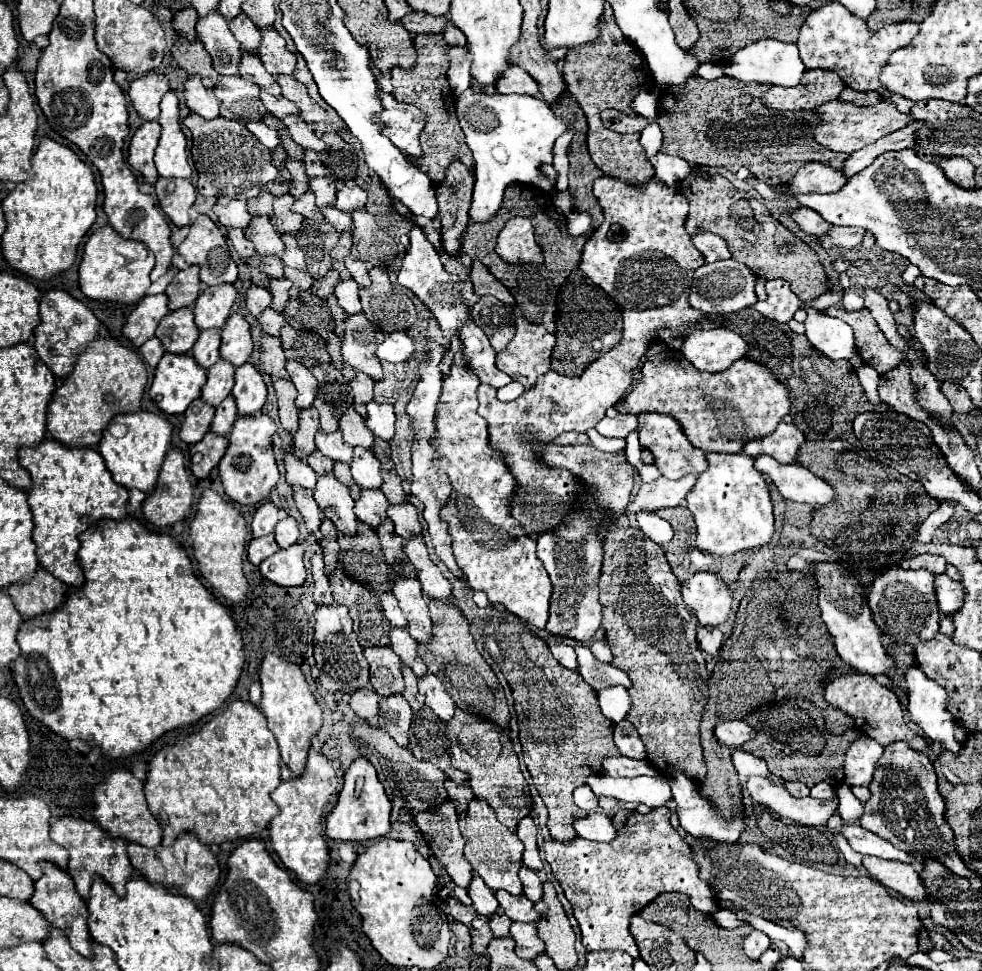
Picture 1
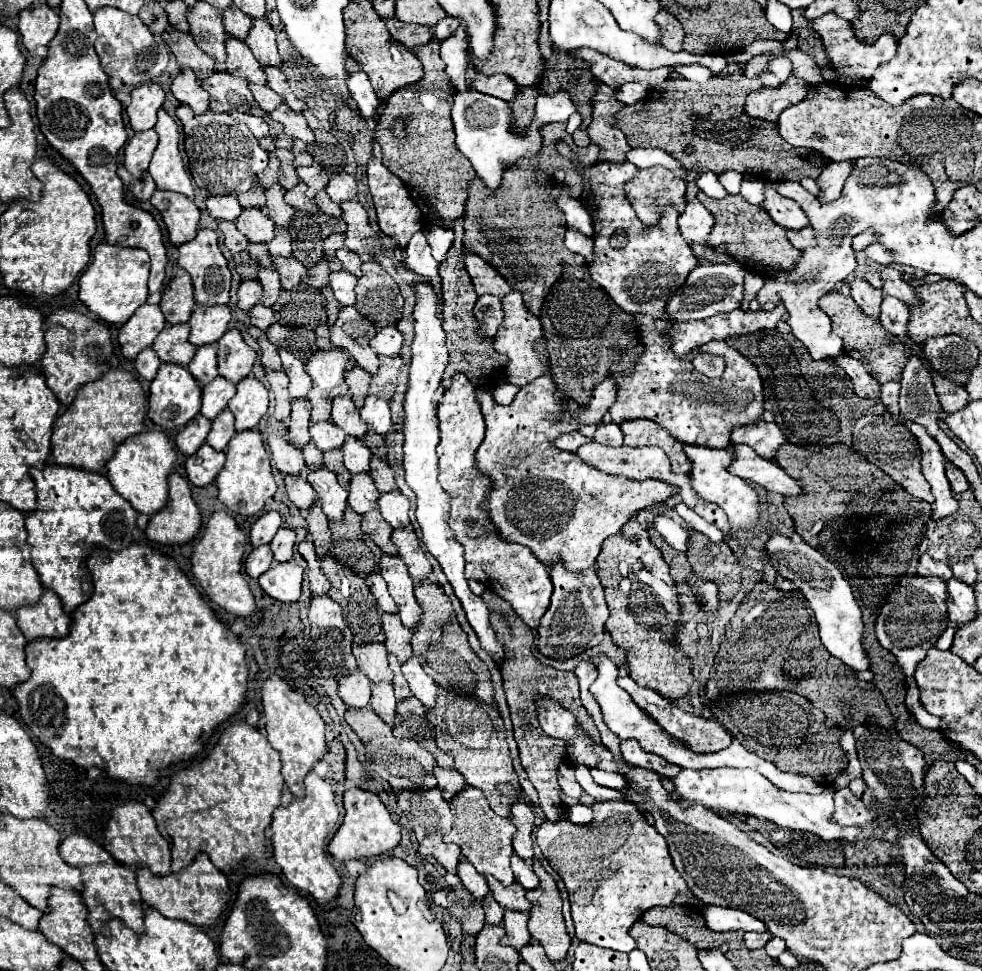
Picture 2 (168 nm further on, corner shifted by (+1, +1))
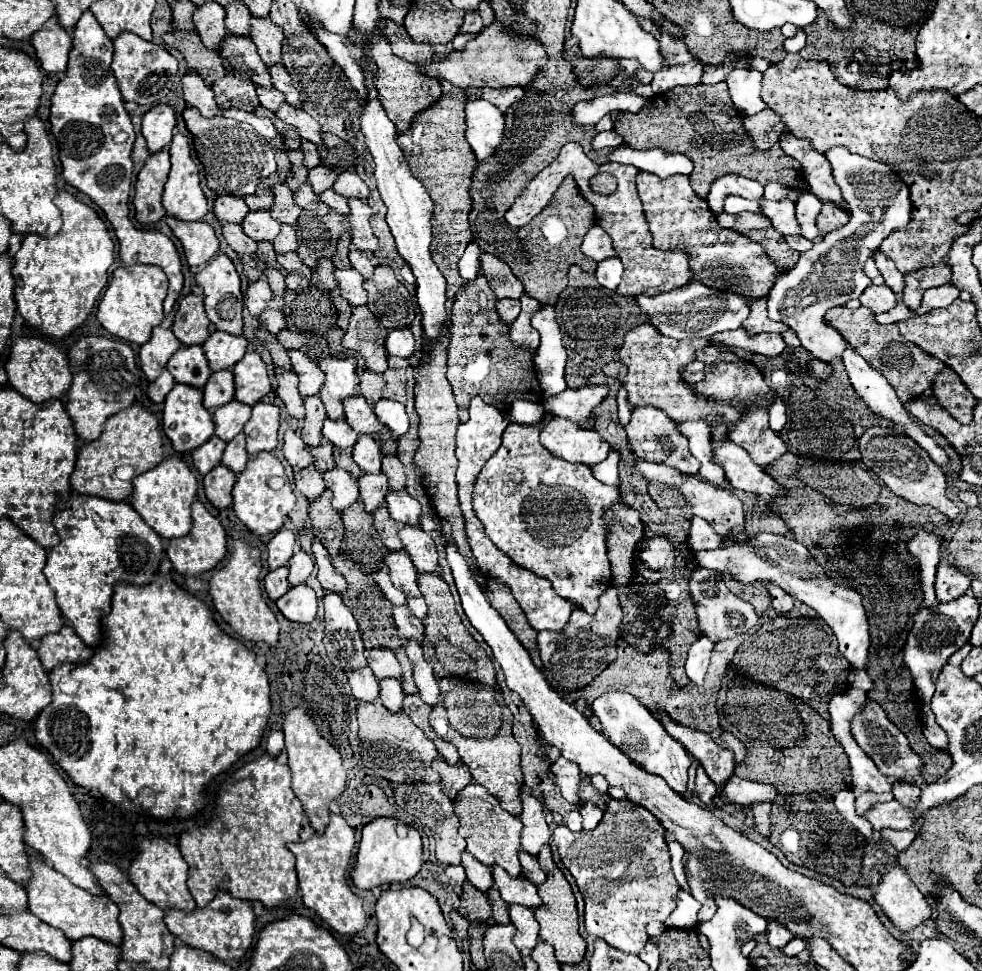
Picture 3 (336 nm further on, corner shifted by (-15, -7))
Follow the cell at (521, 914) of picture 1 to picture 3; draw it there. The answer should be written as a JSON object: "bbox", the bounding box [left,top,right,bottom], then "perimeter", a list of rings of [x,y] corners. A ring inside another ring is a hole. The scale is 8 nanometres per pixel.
{"bbox":[492,867,542,909],"perimeter":[[[492,867],[492,875],[494,875],[494,883],[496,883],[496,887],[498,887],[498,891],[506,903],[524,905],[528,909],[538,909],[542,905],[536,885],[532,885],[526,877],[512,879],[500,867]]]}

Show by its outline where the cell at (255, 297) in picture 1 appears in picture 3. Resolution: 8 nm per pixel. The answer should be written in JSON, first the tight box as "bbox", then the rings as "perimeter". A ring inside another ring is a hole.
{"bbox":[246,277,272,317],"perimeter":[[[264,277],[258,279],[256,283],[250,283],[250,287],[246,289],[246,307],[254,317],[258,317],[264,309],[268,309],[270,299],[272,299],[272,291]]]}

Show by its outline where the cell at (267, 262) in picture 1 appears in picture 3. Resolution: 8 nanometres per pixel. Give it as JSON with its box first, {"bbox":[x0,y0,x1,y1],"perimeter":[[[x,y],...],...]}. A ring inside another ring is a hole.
{"bbox":[256,241,280,269],"perimeter":[[[260,241],[260,243],[258,243],[258,251],[256,251],[256,255],[258,255],[268,267],[272,267],[272,269],[280,269],[280,265],[278,265],[278,261],[276,261],[276,253],[274,253],[272,243],[268,243],[268,241]]]}

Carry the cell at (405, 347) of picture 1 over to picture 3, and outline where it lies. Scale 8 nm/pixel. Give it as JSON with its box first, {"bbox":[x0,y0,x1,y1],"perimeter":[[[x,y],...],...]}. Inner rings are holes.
{"bbox":[386,329,414,357],"perimeter":[[[394,329],[386,337],[386,351],[394,357],[410,357],[414,353],[414,335],[410,329]]]}

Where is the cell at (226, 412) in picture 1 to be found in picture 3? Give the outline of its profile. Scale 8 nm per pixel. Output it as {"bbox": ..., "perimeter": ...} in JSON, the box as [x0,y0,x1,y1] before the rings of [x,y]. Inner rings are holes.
{"bbox":[222,433,248,473],"perimeter":[[[238,433],[224,449],[224,455],[222,455],[222,465],[230,467],[234,473],[240,473],[244,467],[246,467],[246,461],[248,461],[248,451],[246,451],[246,437],[244,433]]]}

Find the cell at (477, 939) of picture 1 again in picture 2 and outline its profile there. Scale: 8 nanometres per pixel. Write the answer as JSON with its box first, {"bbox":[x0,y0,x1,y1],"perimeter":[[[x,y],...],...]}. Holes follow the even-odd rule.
{"bbox":[432,885,484,935],"perimeter":[[[464,885],[436,891],[432,897],[434,897],[436,905],[446,909],[454,919],[458,919],[462,923],[462,929],[466,933],[476,935],[484,927],[482,903],[476,897],[472,897],[472,893],[468,893],[468,889],[464,889]]]}

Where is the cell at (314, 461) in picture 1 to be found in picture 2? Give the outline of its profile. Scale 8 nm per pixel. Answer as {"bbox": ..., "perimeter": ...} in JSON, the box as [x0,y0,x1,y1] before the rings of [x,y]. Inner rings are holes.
{"bbox":[302,441,322,469],"perimeter":[[[312,441],[302,447],[302,453],[304,453],[308,469],[318,469],[322,465],[322,451]]]}

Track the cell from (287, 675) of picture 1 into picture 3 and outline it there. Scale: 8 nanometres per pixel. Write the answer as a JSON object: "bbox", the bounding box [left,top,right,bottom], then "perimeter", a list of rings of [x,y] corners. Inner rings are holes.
{"bbox":[284,707,346,833],"perimeter":[[[302,707],[292,709],[284,717],[284,737],[288,765],[292,771],[292,789],[304,805],[304,811],[316,833],[322,833],[328,825],[328,805],[332,799],[340,797],[346,785],[346,769],[342,767],[342,755],[338,749],[318,733],[316,723],[308,717]]]}

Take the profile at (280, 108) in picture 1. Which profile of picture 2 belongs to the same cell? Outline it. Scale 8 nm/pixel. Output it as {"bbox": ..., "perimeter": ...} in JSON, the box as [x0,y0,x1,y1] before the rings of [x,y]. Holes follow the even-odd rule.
{"bbox":[250,83,284,113],"perimeter":[[[250,83],[250,91],[252,91],[252,95],[254,95],[254,101],[256,101],[266,113],[270,113],[272,109],[276,109],[276,105],[284,103],[284,99],[282,99],[280,95],[276,95],[270,87],[260,87],[260,85]]]}

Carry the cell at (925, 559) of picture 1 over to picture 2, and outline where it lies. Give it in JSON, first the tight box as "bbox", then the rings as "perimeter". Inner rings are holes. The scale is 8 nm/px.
{"bbox":[918,553,953,581],"perimeter":[[[924,553],[919,559],[918,575],[920,575],[920,577],[937,576],[947,581],[953,577],[953,572],[949,565],[940,561],[934,561],[930,555]]]}

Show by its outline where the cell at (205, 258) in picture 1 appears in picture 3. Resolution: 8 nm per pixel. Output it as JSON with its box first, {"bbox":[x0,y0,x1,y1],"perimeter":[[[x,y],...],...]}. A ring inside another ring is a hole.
{"bbox":[196,253,242,333],"perimeter":[[[216,253],[212,261],[208,261],[198,273],[196,283],[204,289],[204,307],[208,313],[208,319],[212,321],[214,329],[226,331],[226,333],[242,333],[242,291],[240,291],[240,275],[236,273],[234,263],[226,253]]]}

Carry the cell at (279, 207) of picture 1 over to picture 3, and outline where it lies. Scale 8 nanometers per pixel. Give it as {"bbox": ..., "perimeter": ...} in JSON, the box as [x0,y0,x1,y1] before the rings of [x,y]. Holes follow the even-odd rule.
{"bbox":[270,183,300,225],"perimeter":[[[280,183],[276,185],[274,189],[274,205],[270,209],[272,217],[280,223],[288,223],[288,225],[294,225],[300,217],[300,207],[294,203],[294,197],[292,197],[292,191],[288,189],[286,183]]]}

